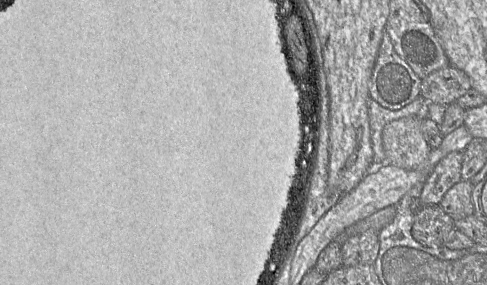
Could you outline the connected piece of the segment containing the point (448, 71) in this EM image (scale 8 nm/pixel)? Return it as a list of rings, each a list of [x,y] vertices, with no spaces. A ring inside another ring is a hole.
[[[448,65],[422,79],[421,96],[427,102],[448,106],[463,96],[471,87],[470,78],[464,71]]]

